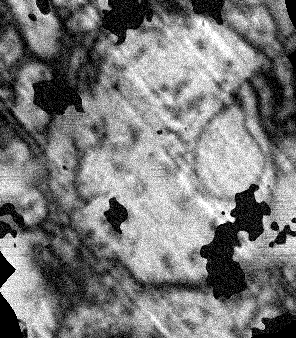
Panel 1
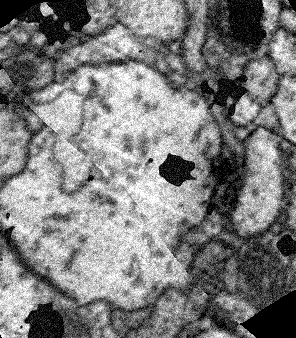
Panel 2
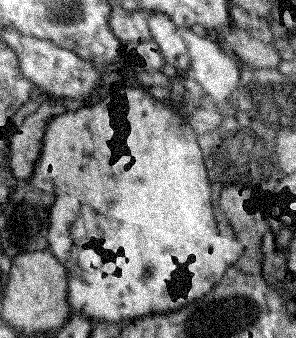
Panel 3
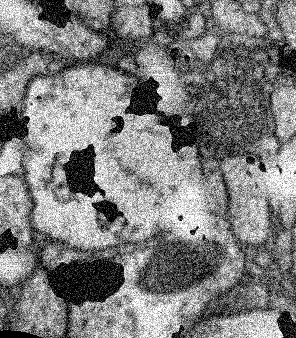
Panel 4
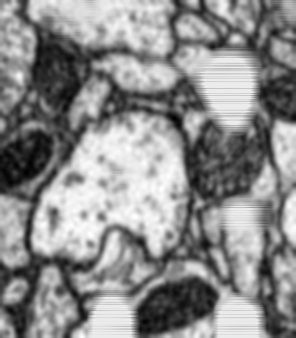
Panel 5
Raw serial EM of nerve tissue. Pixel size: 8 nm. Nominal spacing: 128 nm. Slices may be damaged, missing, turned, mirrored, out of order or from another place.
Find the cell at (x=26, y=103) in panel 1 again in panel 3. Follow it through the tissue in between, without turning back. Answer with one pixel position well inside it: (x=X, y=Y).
(x=198, y=58)

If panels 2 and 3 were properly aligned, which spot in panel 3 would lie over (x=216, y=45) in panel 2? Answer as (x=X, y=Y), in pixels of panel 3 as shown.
(x=64, y=38)

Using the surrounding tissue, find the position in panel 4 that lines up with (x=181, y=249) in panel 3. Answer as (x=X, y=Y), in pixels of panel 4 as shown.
(x=153, y=187)

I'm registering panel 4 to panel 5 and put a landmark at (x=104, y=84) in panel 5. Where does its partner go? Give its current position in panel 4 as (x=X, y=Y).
(x=59, y=60)

